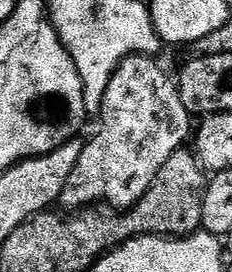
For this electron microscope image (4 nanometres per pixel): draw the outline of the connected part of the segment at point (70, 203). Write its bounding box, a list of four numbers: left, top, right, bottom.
[60,54,192,209]

